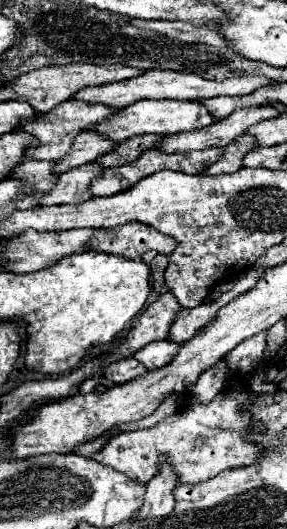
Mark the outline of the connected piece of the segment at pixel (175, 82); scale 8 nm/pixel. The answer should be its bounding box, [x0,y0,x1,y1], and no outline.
[73,70,271,108]

